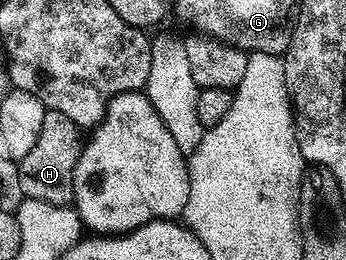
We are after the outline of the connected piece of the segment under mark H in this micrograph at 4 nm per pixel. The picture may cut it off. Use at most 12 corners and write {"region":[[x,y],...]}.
{"region":[[47,110],[18,164],[27,199],[74,202],[83,128]]}

